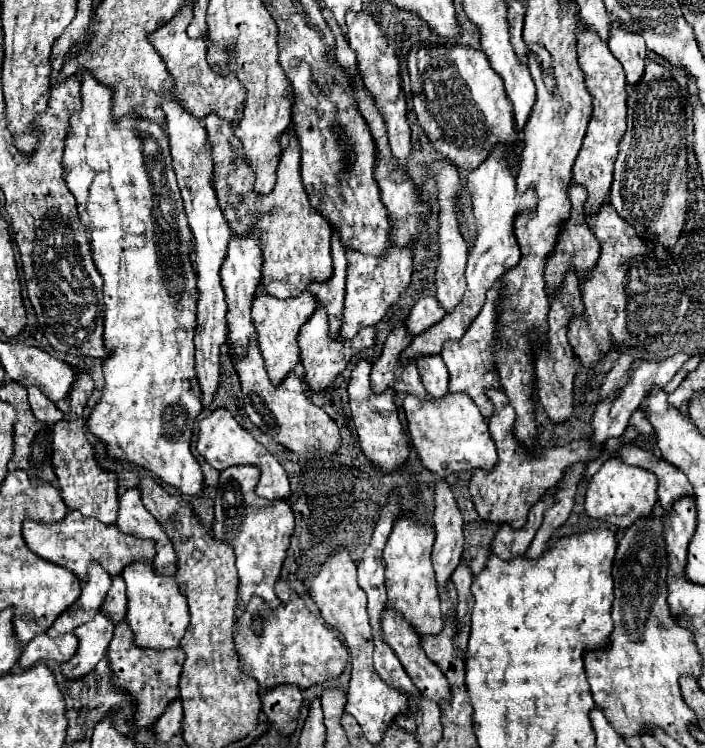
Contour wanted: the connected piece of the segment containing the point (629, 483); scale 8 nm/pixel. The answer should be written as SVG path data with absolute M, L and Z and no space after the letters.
M607 459L597 471L587 487L585 495L585 511L589 517L611 523L615 527L627 529L639 517L649 517L657 503L657 477L641 467L623 465L619 459Z

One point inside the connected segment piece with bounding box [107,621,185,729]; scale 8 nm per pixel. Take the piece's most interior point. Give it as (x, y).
(151, 677)

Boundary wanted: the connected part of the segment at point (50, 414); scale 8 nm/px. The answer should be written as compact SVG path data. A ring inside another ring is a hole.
M27 387L27 391L29 391L29 405L33 409L33 415L39 421L47 425L55 425L57 421L63 419L63 413L57 409L57 405L51 399L47 399L37 387Z

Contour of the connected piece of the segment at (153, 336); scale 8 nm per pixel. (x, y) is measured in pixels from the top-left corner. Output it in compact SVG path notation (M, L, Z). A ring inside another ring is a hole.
M83 73L83 85L81 85L81 99L83 99L83 107L81 111L71 115L71 133L67 137L65 143L65 155L63 155L63 165L65 165L65 181L71 189L71 193L77 199L79 205L79 219L81 223L89 229L91 233L91 247L93 247L93 261L101 273L101 277L105 279L105 287L103 287L103 295L105 295L105 347L111 351L111 355L103 361L103 375L105 375L105 389L103 389L103 397L101 401L95 405L87 425L89 431L105 445L105 455L109 459L121 459L121 461L129 461L137 467L143 467L151 473L155 473L161 481L173 485L175 489L179 489L183 495L191 495L191 497L201 497L203 493L203 473L201 467L197 463L197 459L191 455L191 437L193 437L193 427L195 427L195 419L201 413L203 405L201 405L201 389L195 377L195 369L193 369L193 333L197 327L197 273L193 269L191 263L191 243L193 243L193 233L187 225L187 215L183 209L183 201L181 201L181 193L177 187L177 179L173 173L173 165L171 165L171 153L169 153L169 141L165 131L149 121L149 119L139 119L139 117L123 117L121 121L113 123L111 121L111 89L101 85L99 81L95 81L91 77L91 73ZM151 141L151 153L145 153L145 143ZM167 431L175 431L177 435L171 439L167 435Z

